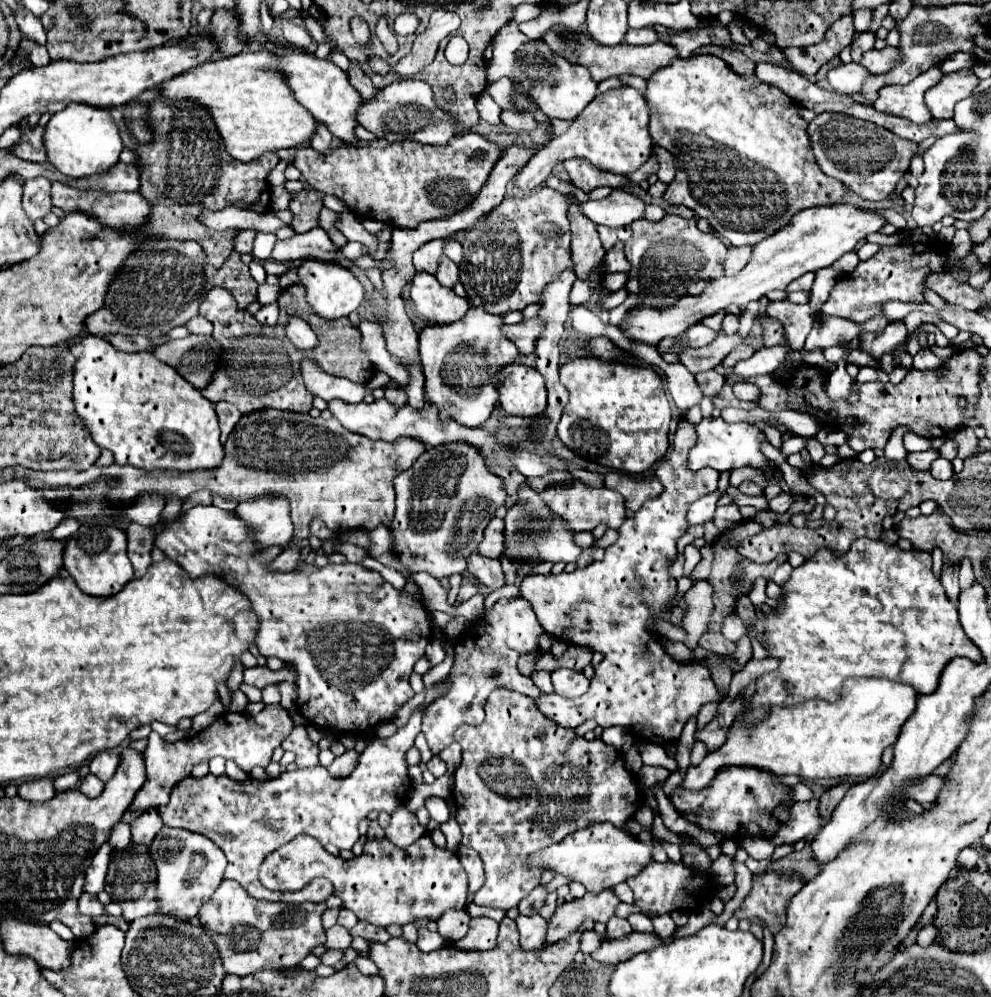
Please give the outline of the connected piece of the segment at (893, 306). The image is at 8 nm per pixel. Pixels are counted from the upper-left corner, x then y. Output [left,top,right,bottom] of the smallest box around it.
[883,303,915,321]

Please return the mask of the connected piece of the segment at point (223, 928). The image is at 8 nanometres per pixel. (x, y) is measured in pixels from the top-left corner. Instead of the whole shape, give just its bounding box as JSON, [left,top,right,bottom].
[199,881,325,977]

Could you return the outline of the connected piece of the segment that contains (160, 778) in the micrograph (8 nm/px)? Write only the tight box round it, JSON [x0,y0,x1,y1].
[123,705,293,823]

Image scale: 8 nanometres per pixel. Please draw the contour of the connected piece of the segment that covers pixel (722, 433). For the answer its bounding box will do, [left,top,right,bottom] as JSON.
[689,417,781,501]

